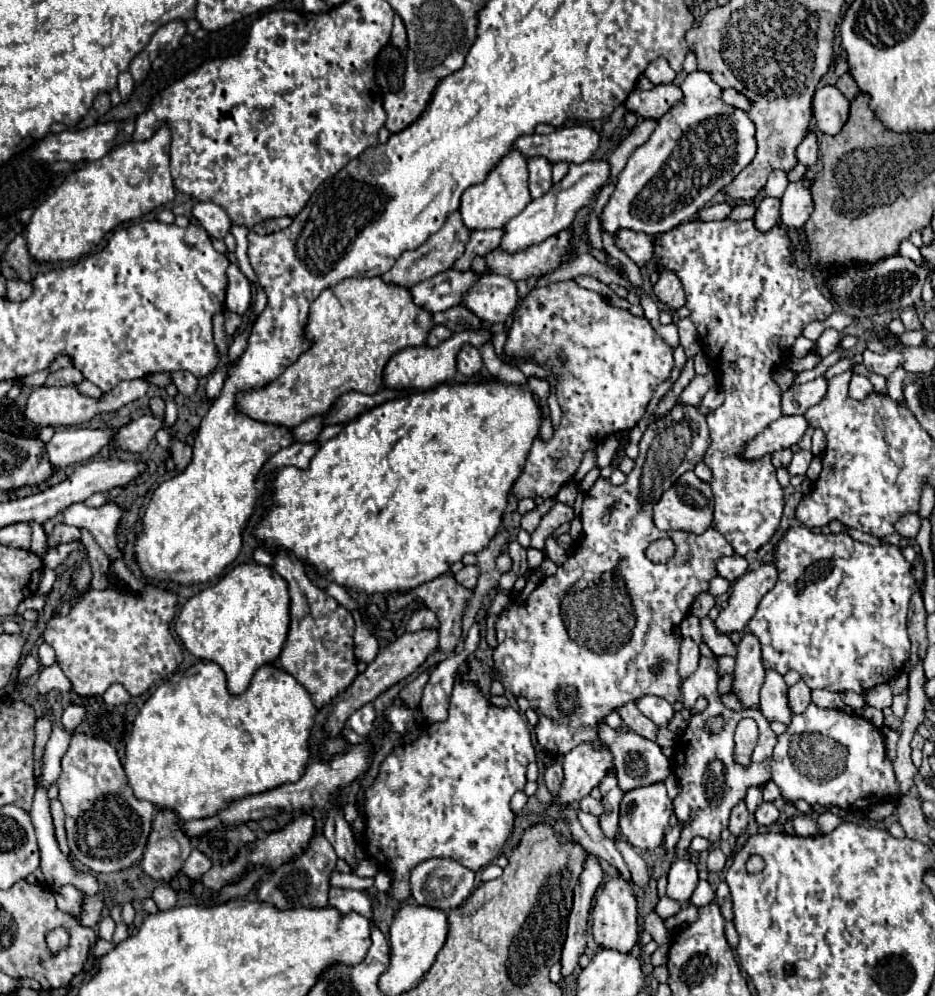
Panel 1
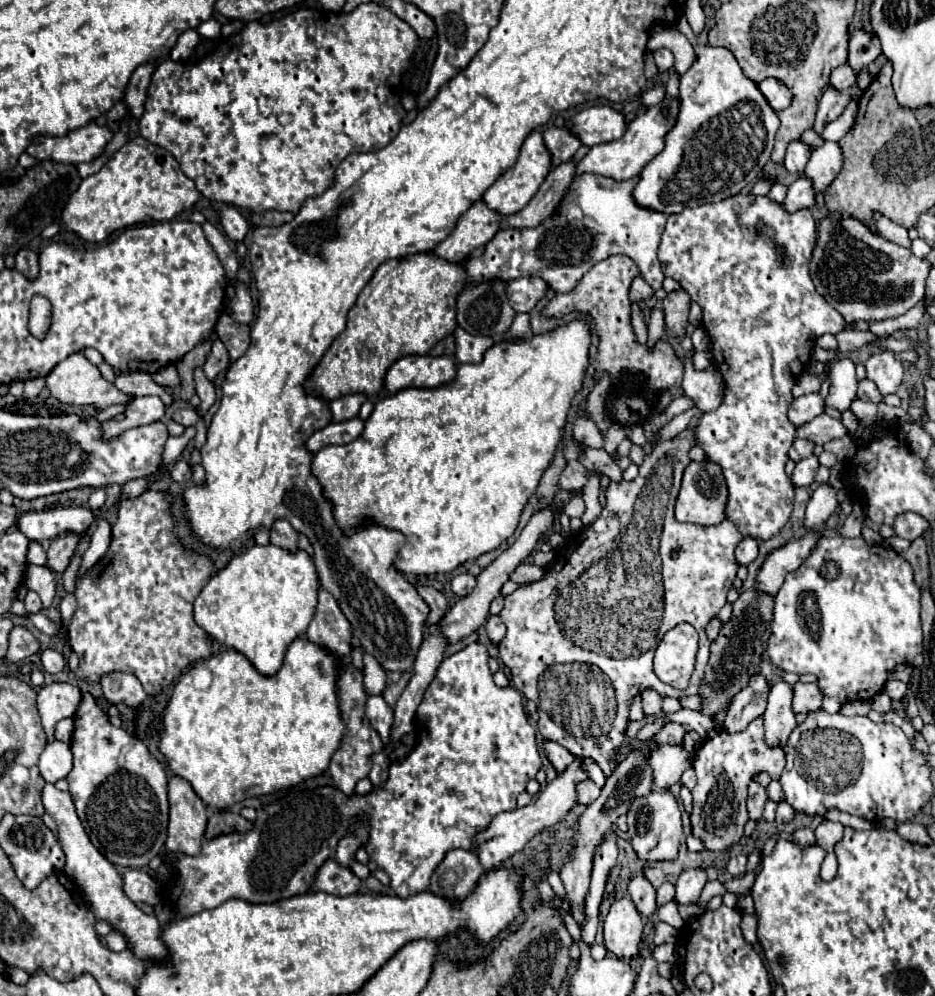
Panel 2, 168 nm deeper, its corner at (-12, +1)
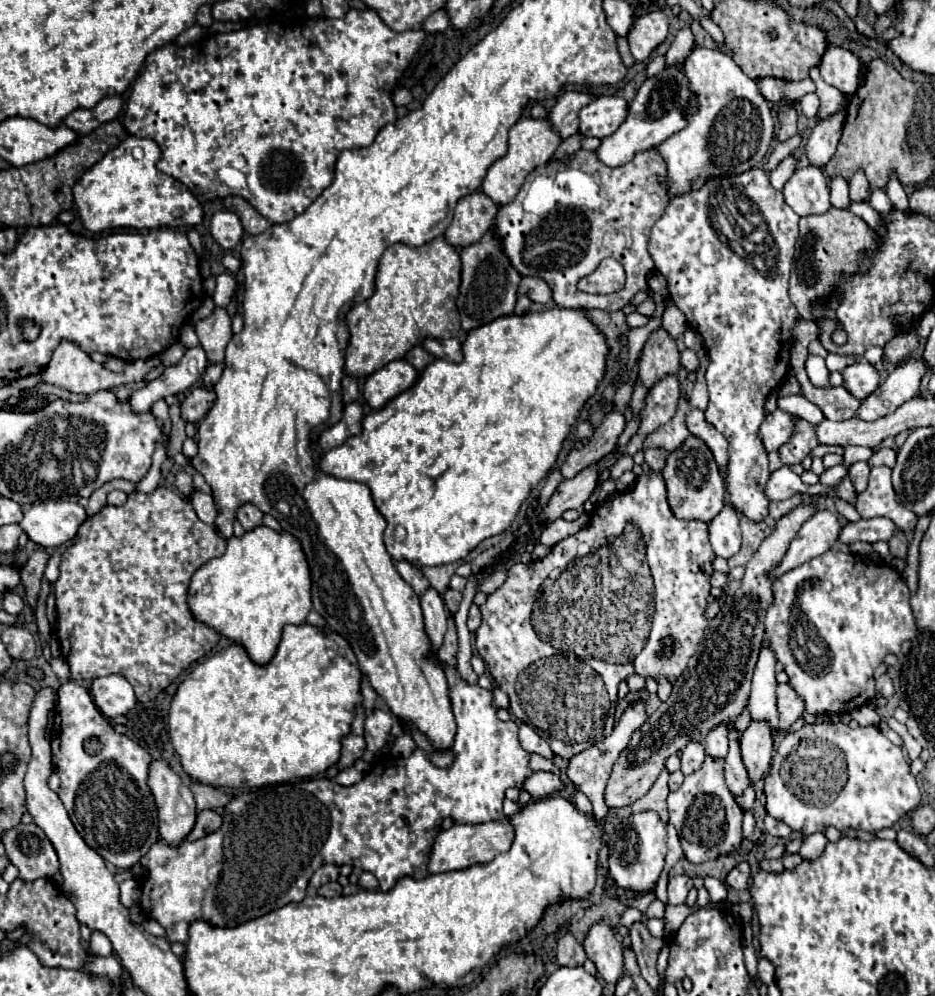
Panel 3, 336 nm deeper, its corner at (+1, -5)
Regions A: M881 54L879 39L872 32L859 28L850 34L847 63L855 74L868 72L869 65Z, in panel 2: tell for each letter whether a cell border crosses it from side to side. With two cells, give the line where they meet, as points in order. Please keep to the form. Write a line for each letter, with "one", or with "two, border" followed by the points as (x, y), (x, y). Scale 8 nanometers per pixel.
A: one

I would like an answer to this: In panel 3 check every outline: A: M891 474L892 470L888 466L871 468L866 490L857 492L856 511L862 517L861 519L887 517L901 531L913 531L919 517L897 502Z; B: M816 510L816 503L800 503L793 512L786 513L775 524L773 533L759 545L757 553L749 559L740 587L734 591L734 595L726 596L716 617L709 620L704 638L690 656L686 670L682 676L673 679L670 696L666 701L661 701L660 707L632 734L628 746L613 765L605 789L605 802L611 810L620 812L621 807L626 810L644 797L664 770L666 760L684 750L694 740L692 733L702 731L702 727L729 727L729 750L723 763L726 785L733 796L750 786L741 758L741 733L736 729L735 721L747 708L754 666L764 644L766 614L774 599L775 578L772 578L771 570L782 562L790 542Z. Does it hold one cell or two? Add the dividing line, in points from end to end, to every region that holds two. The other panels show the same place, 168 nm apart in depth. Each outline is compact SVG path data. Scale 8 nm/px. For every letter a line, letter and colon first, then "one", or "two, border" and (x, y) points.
A: one
B: one

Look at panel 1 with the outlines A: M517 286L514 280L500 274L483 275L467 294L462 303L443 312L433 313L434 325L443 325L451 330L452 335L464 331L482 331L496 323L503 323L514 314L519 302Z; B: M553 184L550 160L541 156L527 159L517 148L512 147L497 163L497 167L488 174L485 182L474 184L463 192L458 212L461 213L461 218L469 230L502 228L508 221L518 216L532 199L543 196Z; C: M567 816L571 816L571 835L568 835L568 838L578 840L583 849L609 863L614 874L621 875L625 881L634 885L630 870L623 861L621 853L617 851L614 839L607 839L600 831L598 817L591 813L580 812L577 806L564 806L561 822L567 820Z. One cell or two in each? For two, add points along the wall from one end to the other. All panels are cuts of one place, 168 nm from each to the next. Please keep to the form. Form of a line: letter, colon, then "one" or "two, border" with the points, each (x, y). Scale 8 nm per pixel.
A: two, border (462, 303), (475, 314), (487, 326)
B: two, border (528, 159), (528, 189), (532, 198)
C: one

